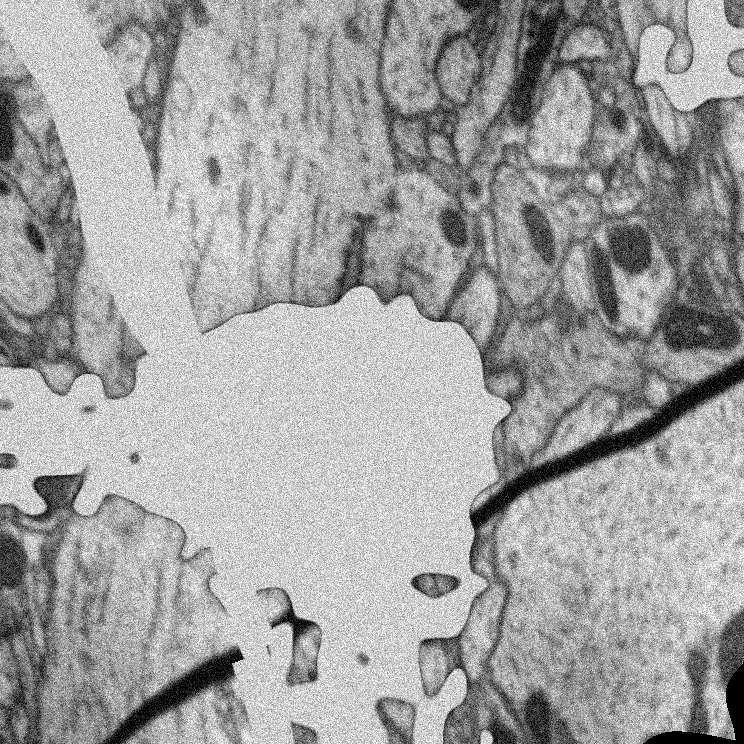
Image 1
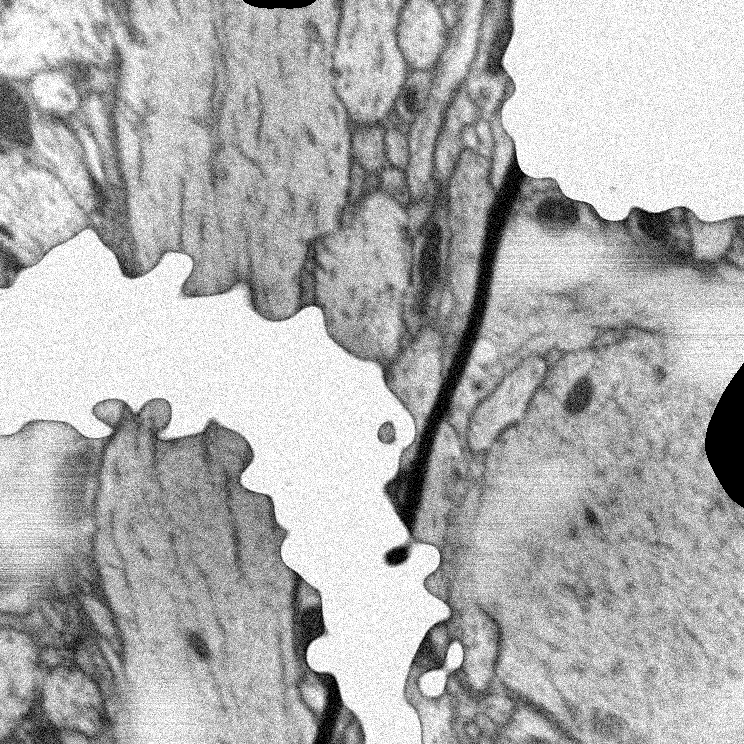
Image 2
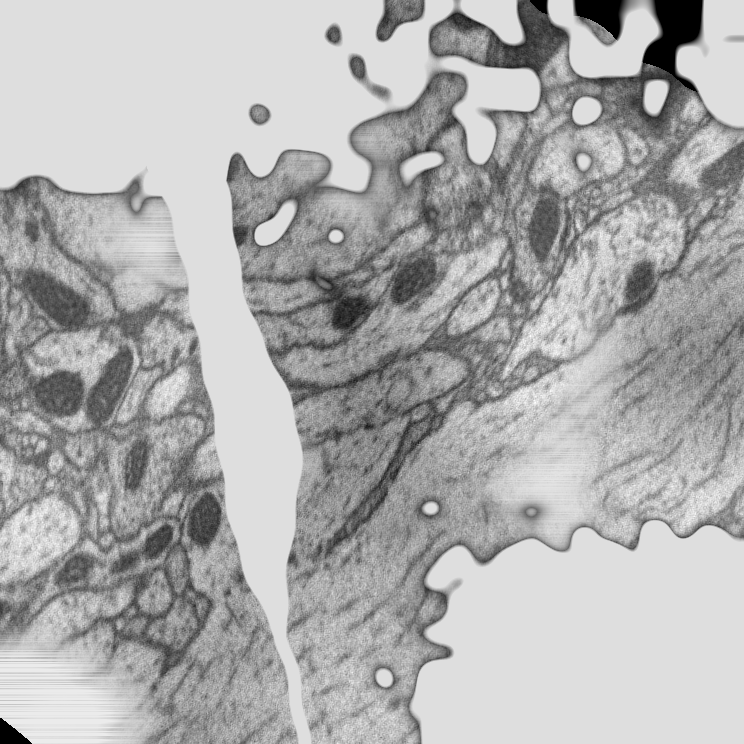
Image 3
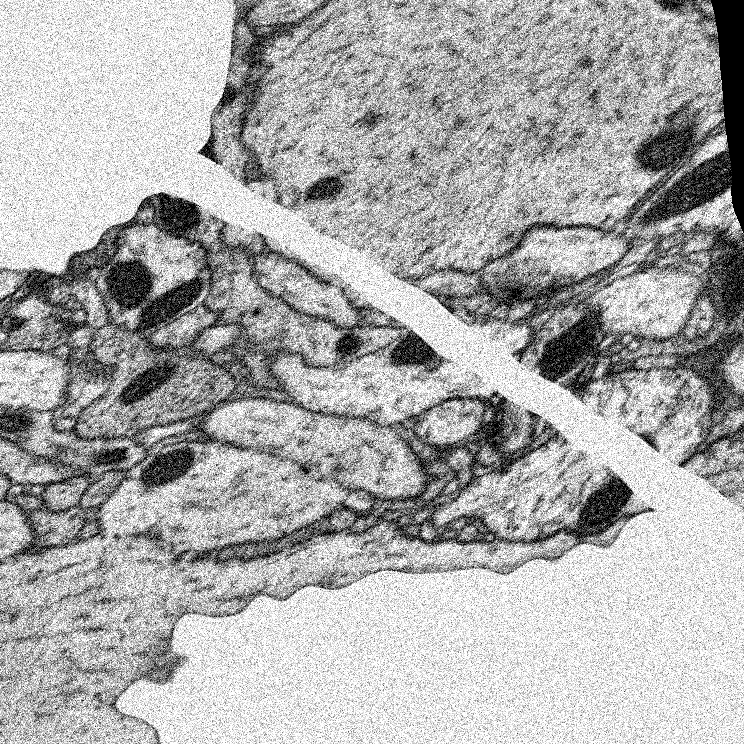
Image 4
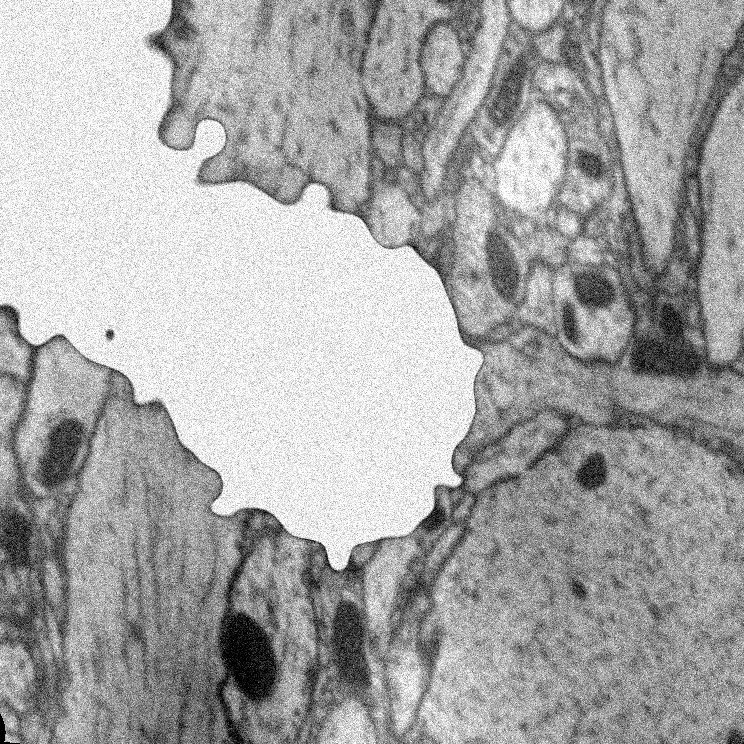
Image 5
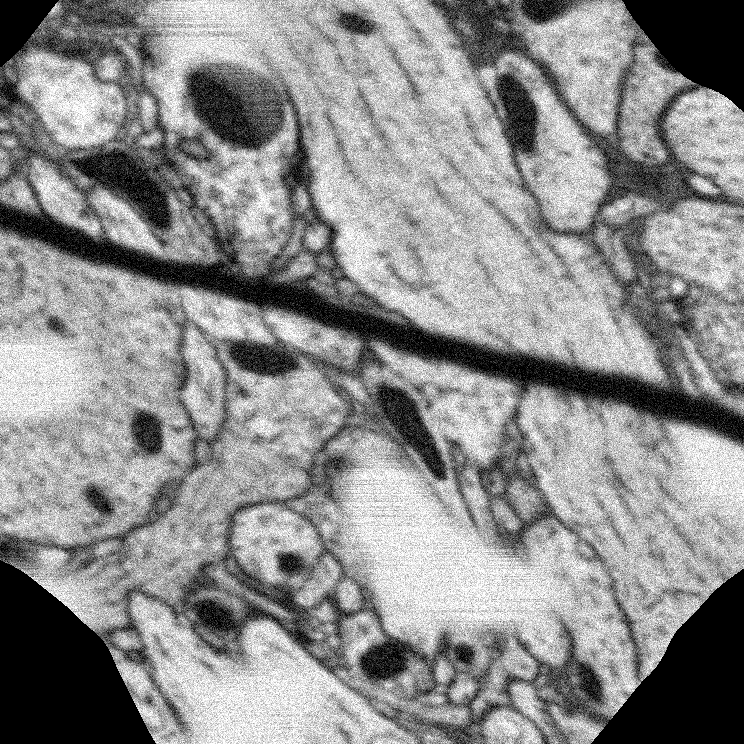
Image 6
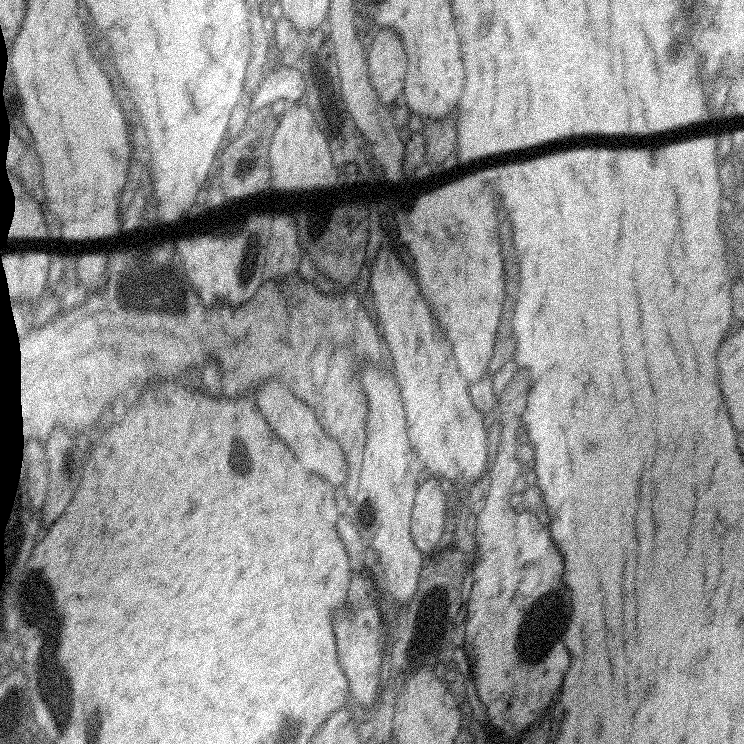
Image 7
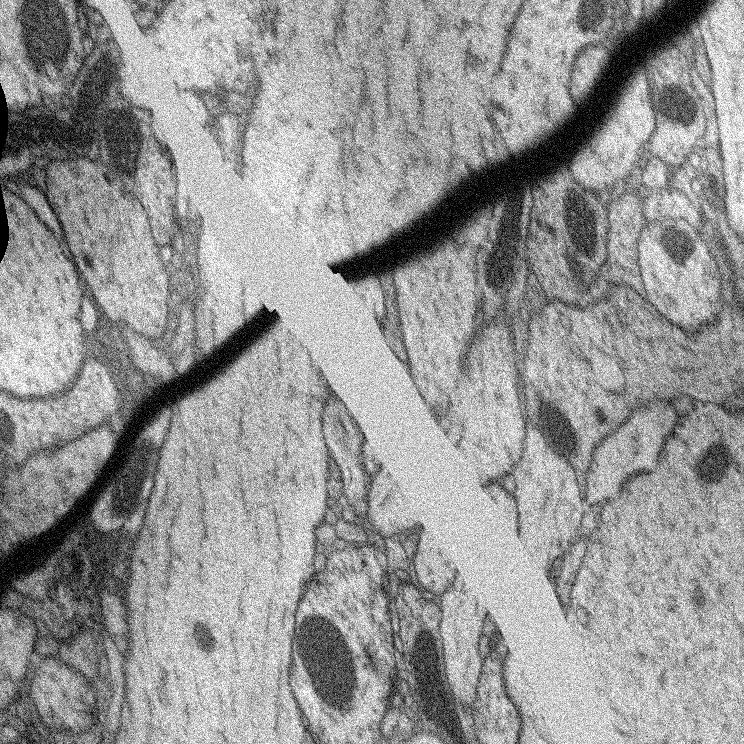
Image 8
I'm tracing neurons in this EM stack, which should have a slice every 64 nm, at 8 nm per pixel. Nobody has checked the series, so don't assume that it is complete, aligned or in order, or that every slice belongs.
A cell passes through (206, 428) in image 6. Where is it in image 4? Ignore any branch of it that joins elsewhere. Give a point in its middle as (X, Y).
(285, 279)

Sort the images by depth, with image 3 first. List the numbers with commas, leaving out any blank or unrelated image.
3, 4, 1, 7, 5, 2, 8, 6

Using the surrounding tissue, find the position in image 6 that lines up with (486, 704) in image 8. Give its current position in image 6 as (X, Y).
(89, 215)

